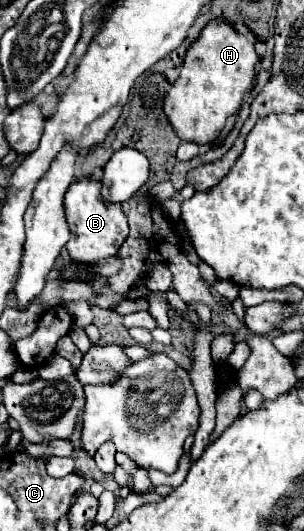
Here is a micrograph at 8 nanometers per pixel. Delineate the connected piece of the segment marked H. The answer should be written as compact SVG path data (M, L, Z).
M223 20L209 22L201 36L189 46L181 74L163 100L163 112L175 134L195 144L213 142L223 132L229 116L237 114L245 92L253 86L257 60L253 42L235 32L231 24Z

